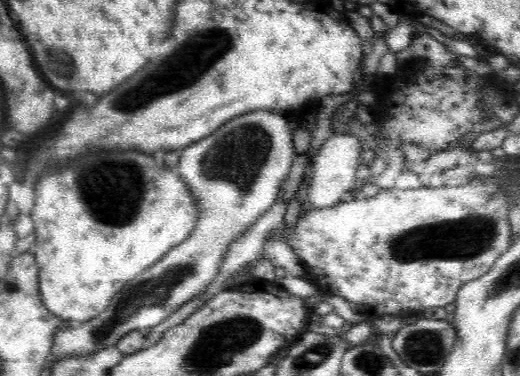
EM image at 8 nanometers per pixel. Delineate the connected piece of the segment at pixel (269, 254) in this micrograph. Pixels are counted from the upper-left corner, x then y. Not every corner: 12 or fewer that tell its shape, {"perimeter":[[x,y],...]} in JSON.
{"perimeter":[[267,238],[262,259],[301,278],[305,270],[285,238]]}

